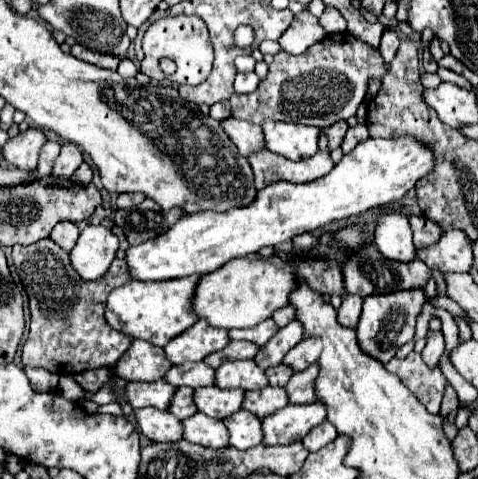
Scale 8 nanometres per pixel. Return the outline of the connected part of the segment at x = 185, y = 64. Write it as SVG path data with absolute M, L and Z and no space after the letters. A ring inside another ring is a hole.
M166 16L162 20L156 20L144 34L142 40L142 48L144 48L144 60L140 62L140 72L146 74L150 80L154 82L162 82L162 80L170 80L174 84L190 84L196 86L200 82L204 82L212 70L212 44L210 44L210 36L208 30L204 26L204 20L196 18L196 16ZM162 58L170 58L176 62L178 70L172 76L166 76L158 62Z

